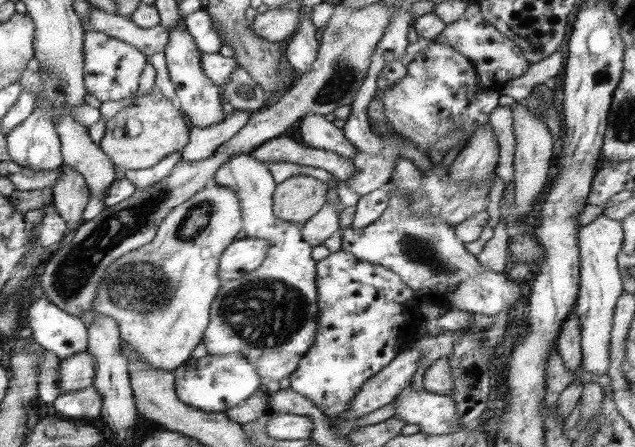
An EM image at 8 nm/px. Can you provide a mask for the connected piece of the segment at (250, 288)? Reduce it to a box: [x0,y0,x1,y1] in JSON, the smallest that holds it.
[202,154,318,383]

